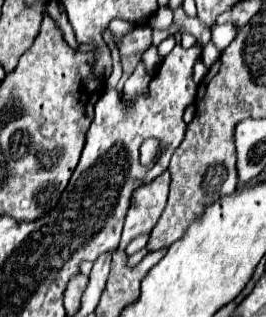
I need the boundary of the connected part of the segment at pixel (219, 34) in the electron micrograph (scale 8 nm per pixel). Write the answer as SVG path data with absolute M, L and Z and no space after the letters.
M223 23L223 25L215 25L215 27L211 29L211 33L213 33L213 41L215 41L217 49L223 51L223 49L235 39L237 29L235 29L231 23Z

